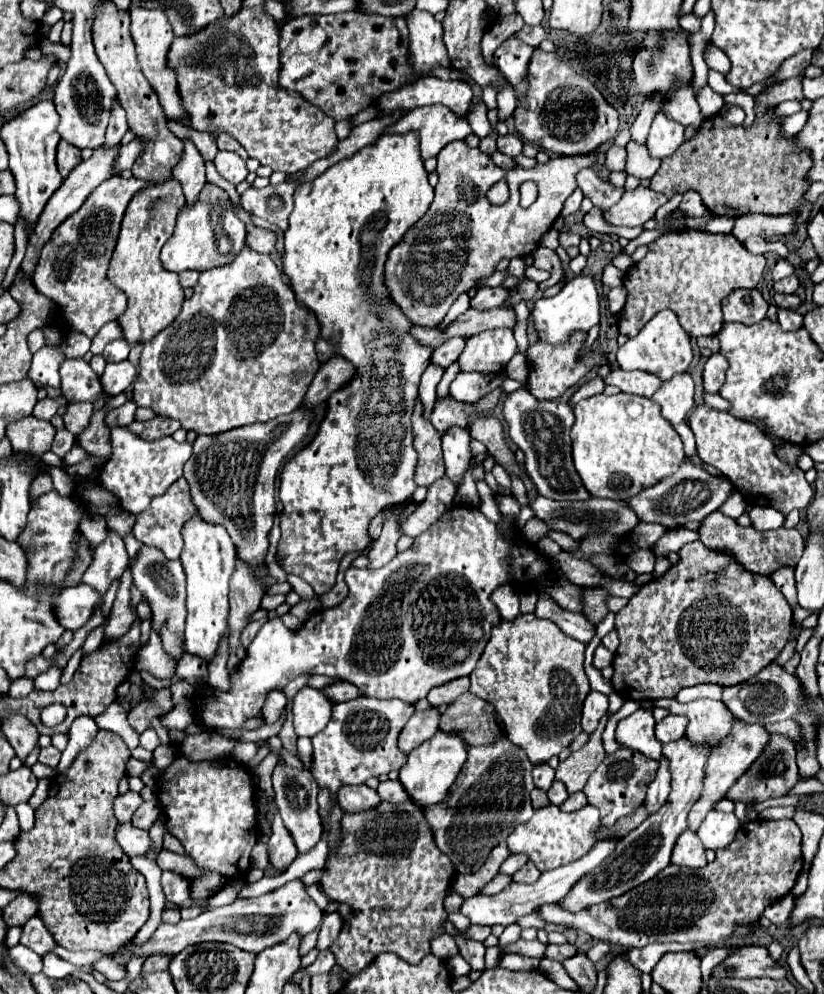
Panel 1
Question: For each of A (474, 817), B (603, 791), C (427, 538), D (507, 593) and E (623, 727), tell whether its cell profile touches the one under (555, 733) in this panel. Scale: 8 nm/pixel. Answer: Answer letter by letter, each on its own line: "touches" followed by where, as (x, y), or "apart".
A: touches (521, 748)
B: apart
C: touches (484, 646)
D: touches (511, 620)
E: apart

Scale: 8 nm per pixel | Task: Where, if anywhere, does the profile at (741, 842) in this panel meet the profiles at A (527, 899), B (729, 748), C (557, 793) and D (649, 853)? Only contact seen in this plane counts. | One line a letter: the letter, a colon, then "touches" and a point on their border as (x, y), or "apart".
A: touches (545, 903)
B: apart
C: apart
D: touches (613, 897)

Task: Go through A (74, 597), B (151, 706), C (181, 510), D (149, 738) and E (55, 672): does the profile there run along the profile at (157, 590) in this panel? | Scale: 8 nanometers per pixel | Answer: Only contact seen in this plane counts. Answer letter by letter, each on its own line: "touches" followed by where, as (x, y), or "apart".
A: apart
B: apart
C: touches (161, 552)
D: apart
E: apart

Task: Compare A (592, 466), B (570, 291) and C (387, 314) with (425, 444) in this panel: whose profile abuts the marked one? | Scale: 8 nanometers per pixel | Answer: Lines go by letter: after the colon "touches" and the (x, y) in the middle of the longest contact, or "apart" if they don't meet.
A: apart
B: apart
C: touches (412, 442)

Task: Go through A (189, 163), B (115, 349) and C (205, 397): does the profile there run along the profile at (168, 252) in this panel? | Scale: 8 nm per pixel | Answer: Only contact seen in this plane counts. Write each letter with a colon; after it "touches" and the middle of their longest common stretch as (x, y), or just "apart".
A: touches (197, 195)
B: apart
C: touches (226, 262)

